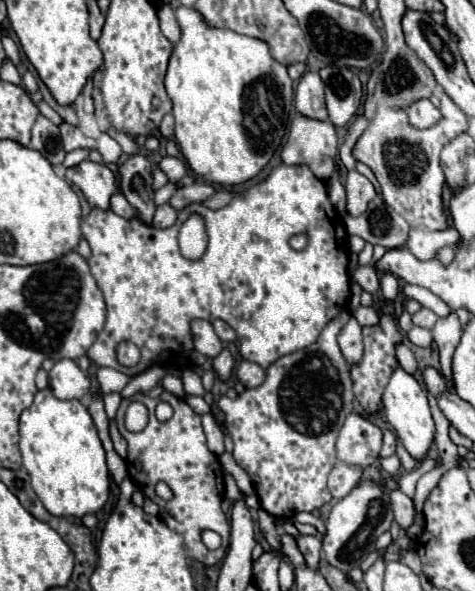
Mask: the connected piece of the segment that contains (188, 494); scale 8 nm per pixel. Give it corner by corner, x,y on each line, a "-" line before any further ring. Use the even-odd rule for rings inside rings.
163,392
159,398
149,398
145,394
135,394
133,398
123,398
119,412
117,412
117,428
121,436
127,440
127,472
129,478
135,482
135,486
151,498
161,508
161,520
181,534
185,538
185,548
191,558
203,562
203,564
217,564
223,560
227,548
229,548
229,522
221,510
223,500
223,468
219,464
219,458
207,448
207,440
201,426
201,416
183,400
173,396
171,392
-
131,400
139,400
149,410
149,424
141,432
129,432
123,424
123,416
-
157,402
169,402
173,406
173,416
167,422
159,422
155,418
155,406
-
157,482
165,482
173,490
173,500
165,502
155,494
-
203,530
215,530
223,538
223,546
217,550
205,548
201,542

